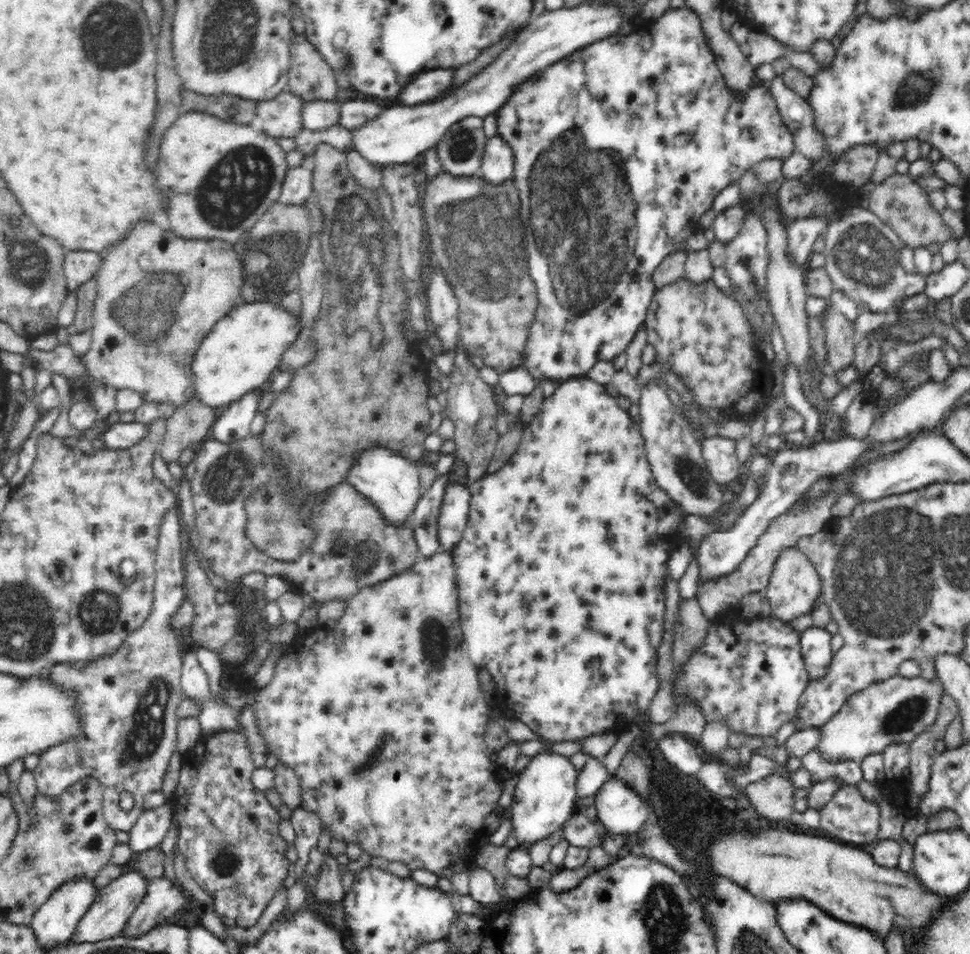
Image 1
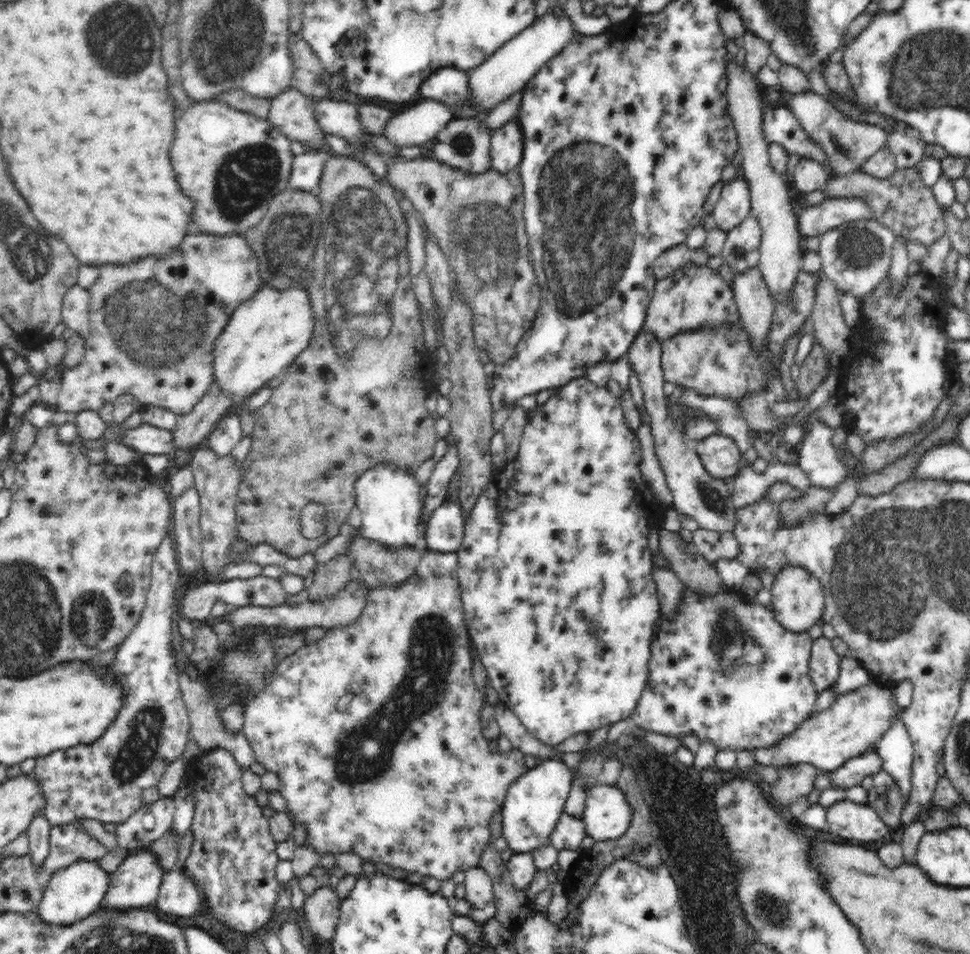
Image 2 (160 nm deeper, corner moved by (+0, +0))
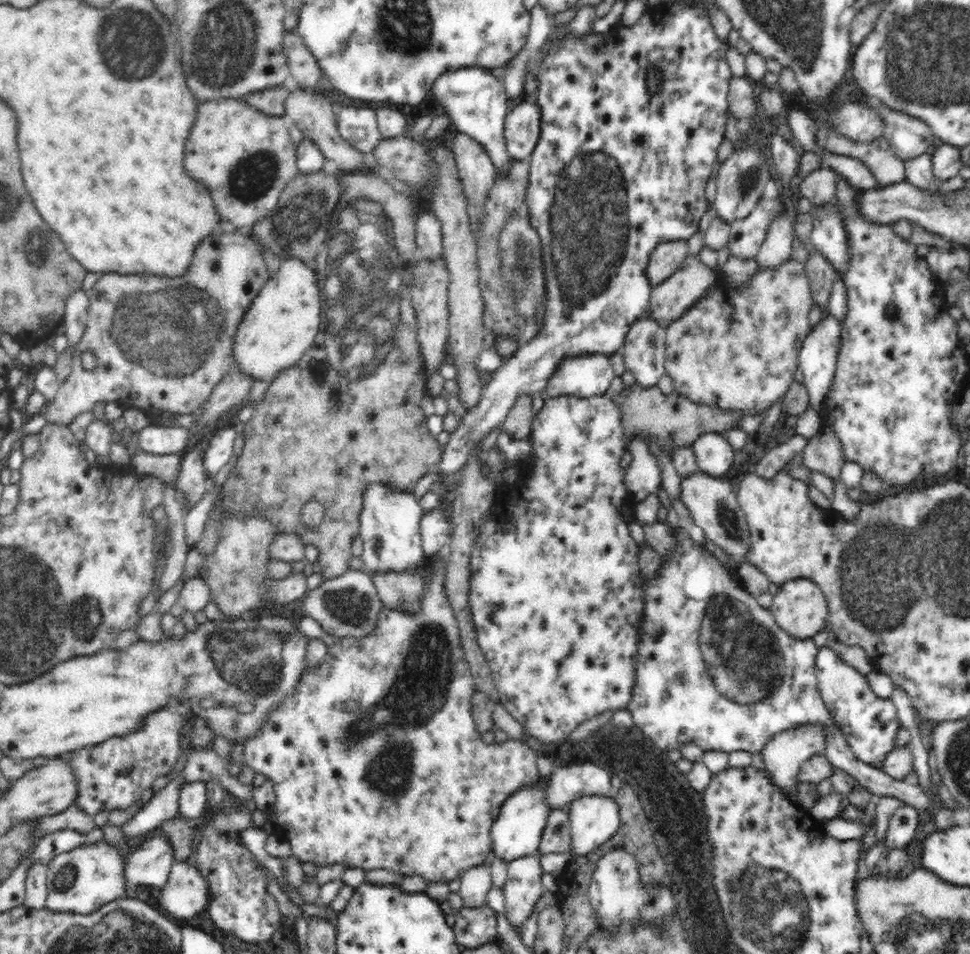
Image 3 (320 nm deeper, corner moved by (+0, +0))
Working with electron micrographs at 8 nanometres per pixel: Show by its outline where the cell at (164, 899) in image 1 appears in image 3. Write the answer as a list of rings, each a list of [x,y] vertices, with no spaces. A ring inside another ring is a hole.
[[[187,859],[173,862],[168,880],[161,889],[161,896],[158,897],[160,907],[174,918],[194,918],[194,914],[202,912],[210,902],[207,880]]]

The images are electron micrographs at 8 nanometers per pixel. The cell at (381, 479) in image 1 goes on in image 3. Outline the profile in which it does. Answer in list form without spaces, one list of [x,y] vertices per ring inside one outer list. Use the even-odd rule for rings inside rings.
[[[373,482],[367,486],[364,494],[364,510],[360,510],[360,538],[364,540],[364,548],[360,556],[364,571],[378,573],[379,570],[393,570],[397,573],[403,573],[407,569],[423,568],[426,563],[425,552],[422,550],[422,539],[420,536],[420,523],[424,516],[424,511],[418,500],[412,494],[404,492],[392,492],[380,484]]]

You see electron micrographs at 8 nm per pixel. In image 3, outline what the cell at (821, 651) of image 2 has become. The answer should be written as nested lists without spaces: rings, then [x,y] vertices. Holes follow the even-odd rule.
[[[819,647],[815,665],[822,700],[829,708],[833,721],[840,723],[840,731],[852,753],[861,762],[882,770],[886,755],[898,746],[897,734],[902,727],[891,697],[878,697],[870,689],[866,676],[846,664],[839,654],[830,648]]]

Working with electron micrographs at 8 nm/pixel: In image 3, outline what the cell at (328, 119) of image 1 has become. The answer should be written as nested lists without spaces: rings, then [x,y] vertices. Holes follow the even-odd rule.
[[[336,108],[339,135],[367,156],[383,138],[372,108]]]

